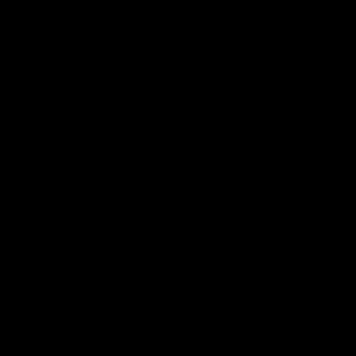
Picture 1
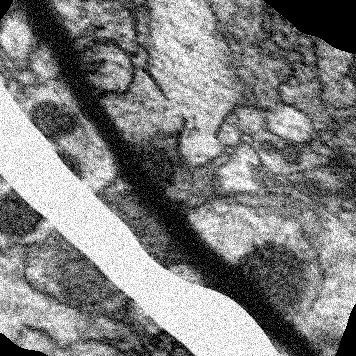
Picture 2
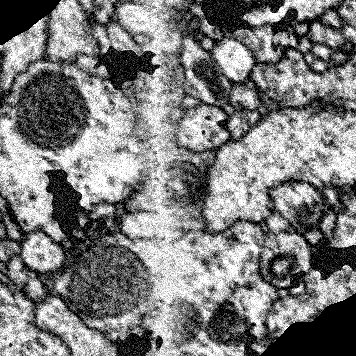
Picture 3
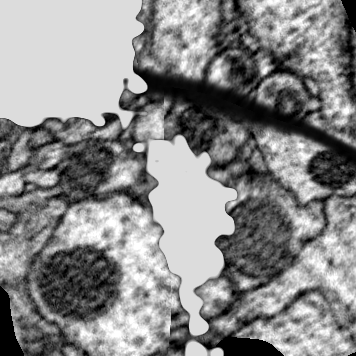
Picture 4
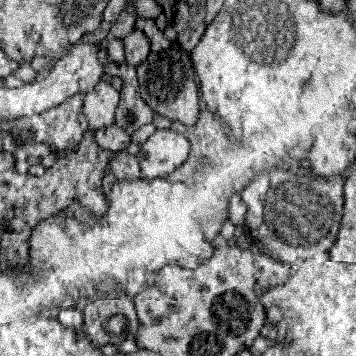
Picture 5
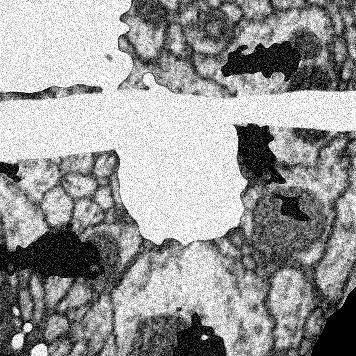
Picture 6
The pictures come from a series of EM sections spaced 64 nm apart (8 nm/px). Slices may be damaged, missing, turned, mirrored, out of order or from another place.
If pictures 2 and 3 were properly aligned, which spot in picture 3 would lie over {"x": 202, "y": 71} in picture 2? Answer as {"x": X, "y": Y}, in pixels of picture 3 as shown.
{"x": 307, "y": 135}

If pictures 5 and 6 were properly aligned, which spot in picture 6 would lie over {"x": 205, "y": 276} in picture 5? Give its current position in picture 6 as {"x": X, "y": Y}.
{"x": 235, "y": 90}

